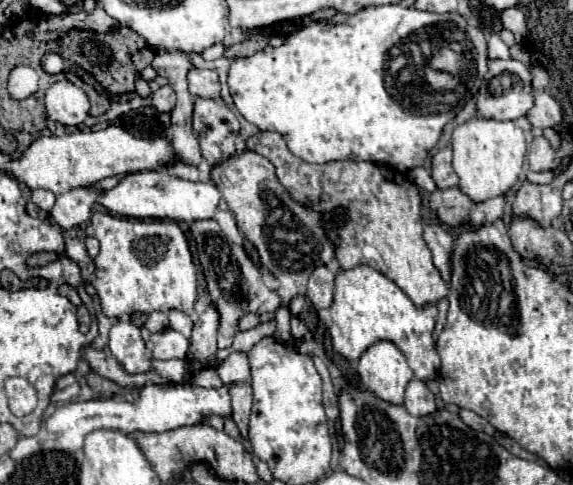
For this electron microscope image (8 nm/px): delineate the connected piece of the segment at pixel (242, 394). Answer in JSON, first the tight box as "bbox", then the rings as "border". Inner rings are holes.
{"bbox":[217,352,253,440],"border":[[[231,352],[231,354],[221,362],[221,366],[217,368],[217,374],[221,376],[223,384],[231,386],[231,396],[233,396],[233,420],[235,420],[241,436],[247,440],[251,406],[253,406],[251,368],[249,368],[247,354],[243,354],[243,352]]]}

